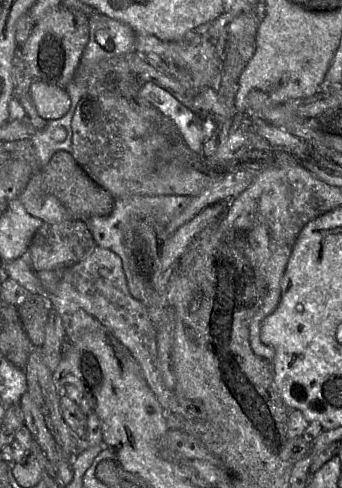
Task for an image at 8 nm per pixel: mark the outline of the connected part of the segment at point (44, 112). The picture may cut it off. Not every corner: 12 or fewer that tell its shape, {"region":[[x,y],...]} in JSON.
{"region":[[34,80],[30,97],[45,120],[70,106],[64,88]]}

